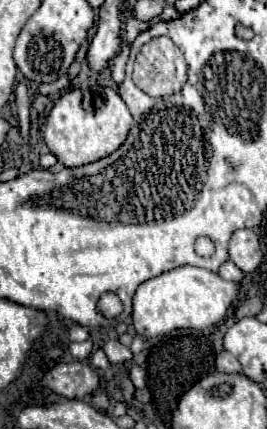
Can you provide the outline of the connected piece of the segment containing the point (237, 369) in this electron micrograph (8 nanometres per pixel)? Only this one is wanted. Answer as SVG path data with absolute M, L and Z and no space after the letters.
M224 351L216 359L216 371L220 371L220 373L242 373L242 367L236 361L236 357L232 357L228 351Z

